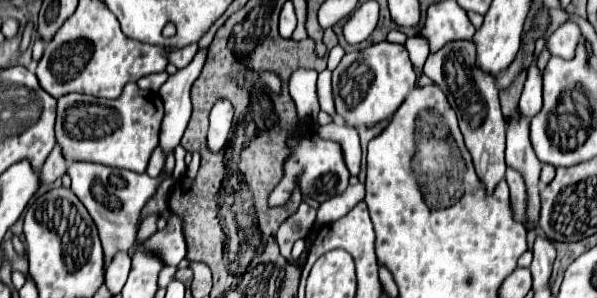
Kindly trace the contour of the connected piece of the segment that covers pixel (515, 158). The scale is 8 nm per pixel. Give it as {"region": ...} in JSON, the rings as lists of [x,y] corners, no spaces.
{"region":[[[519,113],[521,119],[511,121],[507,125],[507,167],[513,167],[519,171],[525,179],[527,185],[527,221],[535,229],[539,225],[539,171],[541,171],[541,161],[537,159],[531,141],[529,141],[529,119]]]}

